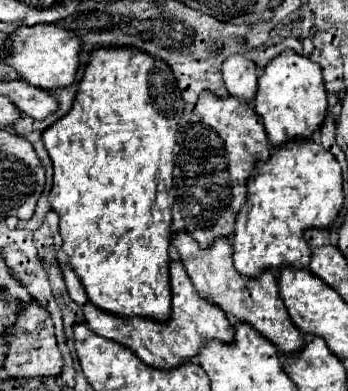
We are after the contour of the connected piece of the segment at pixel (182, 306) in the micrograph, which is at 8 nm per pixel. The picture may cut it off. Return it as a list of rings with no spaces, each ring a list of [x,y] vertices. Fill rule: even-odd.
[[[172,262],[170,264],[170,284],[172,284],[172,316],[168,322],[154,322],[148,318],[120,318],[108,312],[102,312],[100,308],[96,308],[94,304],[90,304],[86,298],[86,292],[76,276],[76,272],[72,268],[66,268],[64,272],[64,280],[68,286],[68,294],[70,298],[82,308],[84,318],[90,326],[92,332],[96,332],[98,336],[104,336],[108,340],[114,340],[126,348],[130,348],[144,364],[158,368],[158,370],[172,370],[178,368],[180,364],[190,362],[192,358],[198,356],[200,346],[204,346],[210,340],[220,340],[220,342],[234,342],[234,326],[232,322],[226,318],[226,314],[216,308],[210,302],[204,302],[204,298],[198,296],[198,292],[194,292],[194,286],[184,270],[184,266],[180,262]]]

